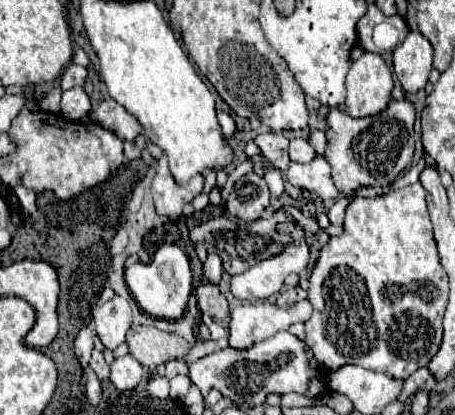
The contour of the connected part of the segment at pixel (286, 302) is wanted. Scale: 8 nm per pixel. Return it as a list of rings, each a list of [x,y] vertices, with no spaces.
[[[290,287],[290,289],[286,289],[286,291],[280,293],[279,299],[277,297],[276,304],[279,307],[285,308],[290,305],[290,302],[296,302],[305,298],[307,298],[307,295],[304,295],[300,287]]]

